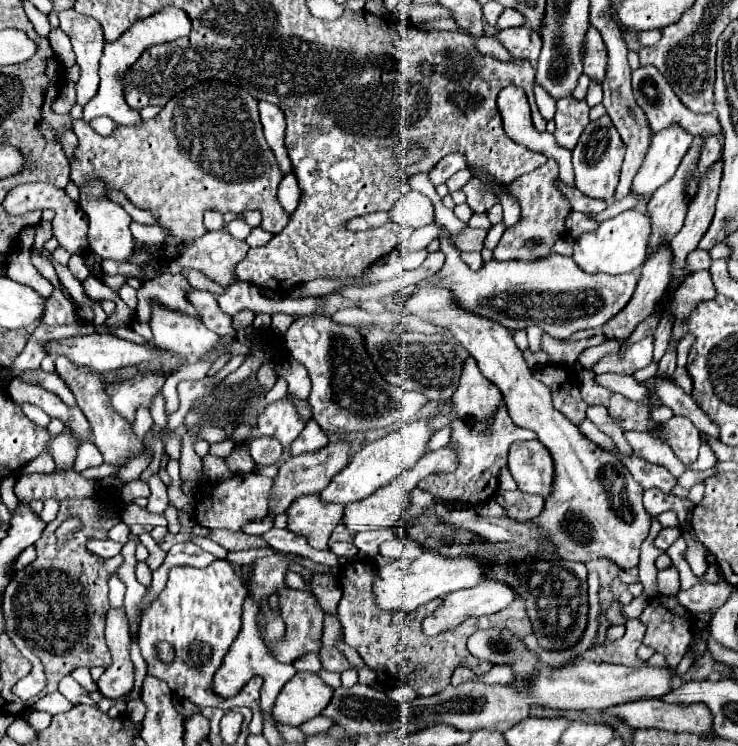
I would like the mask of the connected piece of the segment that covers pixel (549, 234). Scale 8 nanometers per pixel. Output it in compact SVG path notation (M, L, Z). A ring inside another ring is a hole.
M548 160L544 166L536 168L530 174L520 176L510 184L510 192L520 200L522 216L520 220L510 226L498 246L494 248L494 260L538 260L550 254L550 248L560 238L562 232L566 232L566 216L570 214L568 200L560 194L560 190L554 186L554 180L558 178L558 164L554 160Z

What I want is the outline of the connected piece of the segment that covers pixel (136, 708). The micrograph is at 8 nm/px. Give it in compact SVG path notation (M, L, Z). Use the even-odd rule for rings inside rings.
M140 698L128 702L128 716L130 716L130 720L132 720L134 726L140 726L142 724L144 714L146 714L146 706L144 706L144 702Z

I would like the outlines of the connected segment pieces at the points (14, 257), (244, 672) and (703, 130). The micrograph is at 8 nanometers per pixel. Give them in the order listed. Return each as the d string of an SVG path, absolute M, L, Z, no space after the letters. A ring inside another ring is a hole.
M34 227L22 229L18 237L18 248L8 256L6 275L16 282L36 288L36 292L48 300L54 288L46 278L42 278L41 273L30 260L30 248L34 243L34 237Z
M246 594L244 604L242 604L242 630L236 638L236 642L232 644L228 656L224 658L220 670L214 674L212 680L212 690L216 690L218 696L235 696L242 689L252 676L262 676L264 678L264 686L262 686L262 708L272 712L272 704L278 696L278 690L296 674L296 668L292 664L282 664L278 662L263 642L262 632L258 626L258 602L252 602L252 594Z
M646 66L646 68L638 68L632 72L632 88L634 88L634 98L638 102L638 106L644 110L646 118L648 118L648 126L652 130L652 136L672 124L678 124L680 128L684 128L688 134L692 136L700 136L700 134L710 134L710 132L722 132L720 122L714 114L694 114L690 112L674 94L674 90L668 86L666 78L654 68L654 66Z

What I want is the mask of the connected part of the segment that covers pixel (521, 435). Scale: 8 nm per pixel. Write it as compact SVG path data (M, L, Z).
M502 404L498 414L494 416L492 424L484 428L482 424L468 424L462 420L454 420L450 424L452 436L448 442L448 448L456 452L458 468L452 474L432 474L420 482L420 488L424 492L430 492L436 496L436 504L468 504L476 506L480 502L490 500L498 490L498 470L506 466L508 462L508 450L518 440L534 440L536 434L532 430L518 428Z

